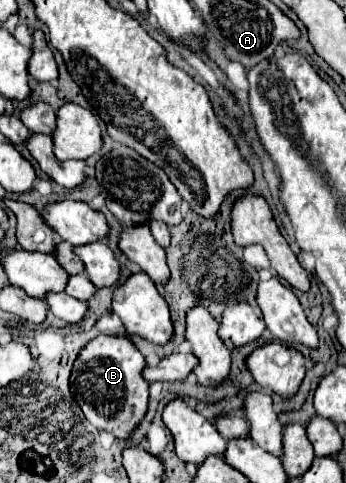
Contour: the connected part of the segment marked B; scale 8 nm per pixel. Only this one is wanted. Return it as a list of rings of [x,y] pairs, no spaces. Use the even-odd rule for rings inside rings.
[[[96,336],[82,346],[72,366],[70,392],[86,420],[120,440],[128,440],[148,408],[148,382],[142,378],[144,366],[144,356],[126,336]]]

